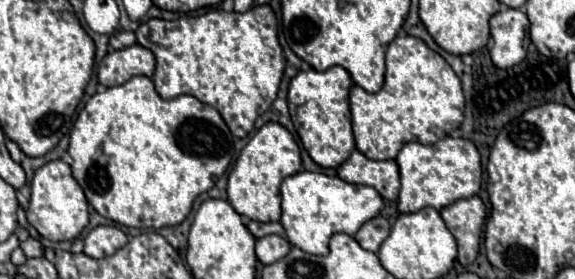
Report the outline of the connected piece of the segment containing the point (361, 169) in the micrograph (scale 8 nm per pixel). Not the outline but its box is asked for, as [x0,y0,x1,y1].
[338,150,400,200]

